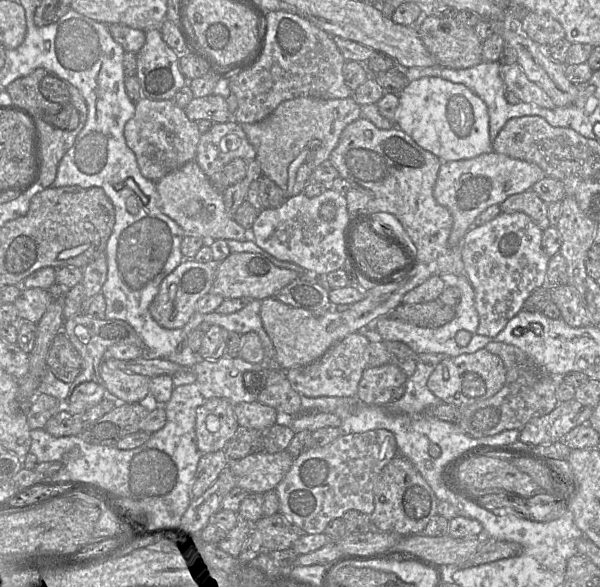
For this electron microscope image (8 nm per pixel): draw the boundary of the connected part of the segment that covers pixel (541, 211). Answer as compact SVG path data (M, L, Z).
M532 189L509 196L499 206L501 213L523 212L527 214L542 231L550 226L548 204Z

